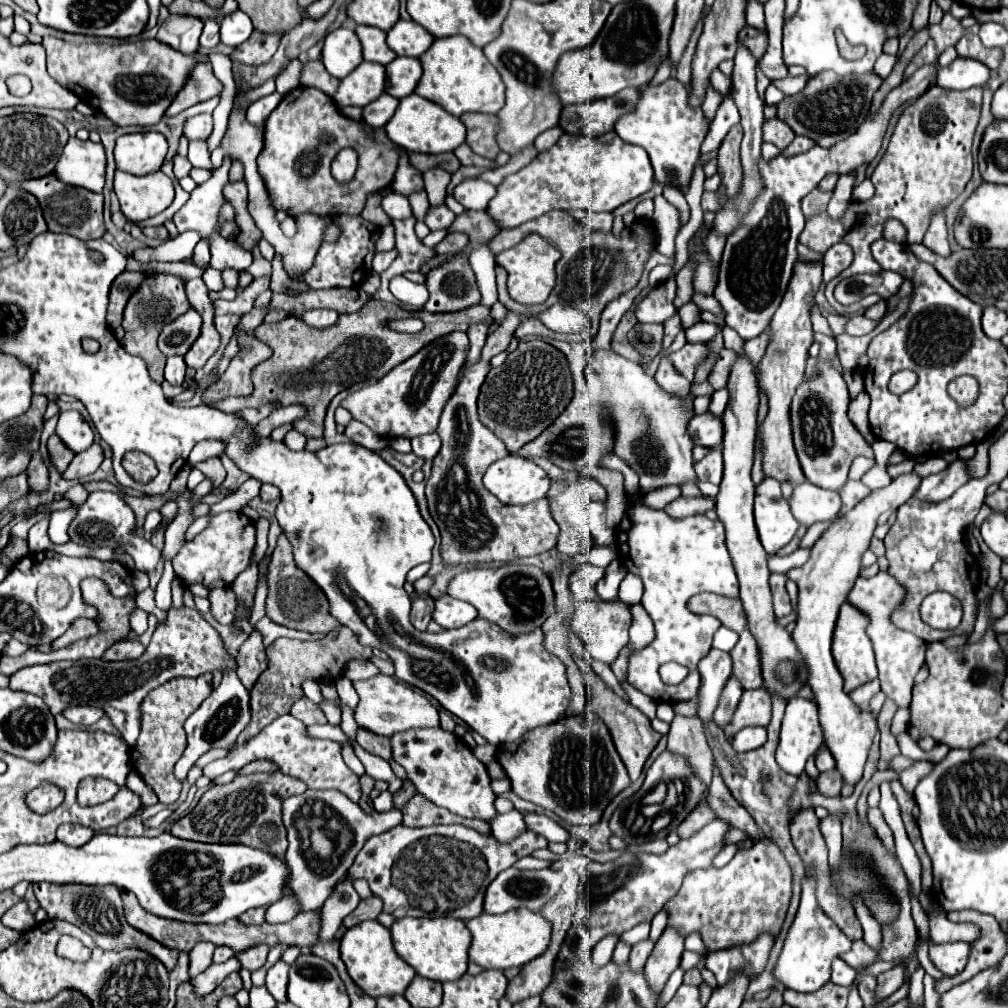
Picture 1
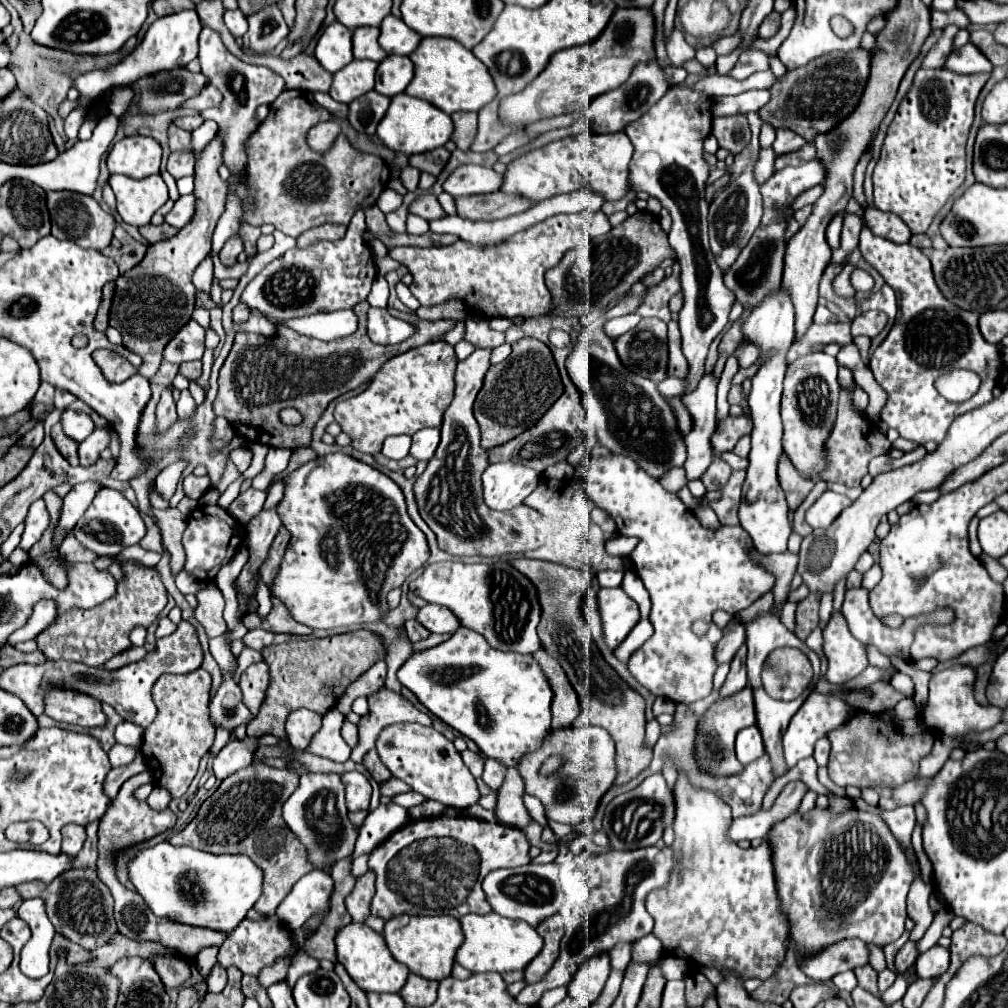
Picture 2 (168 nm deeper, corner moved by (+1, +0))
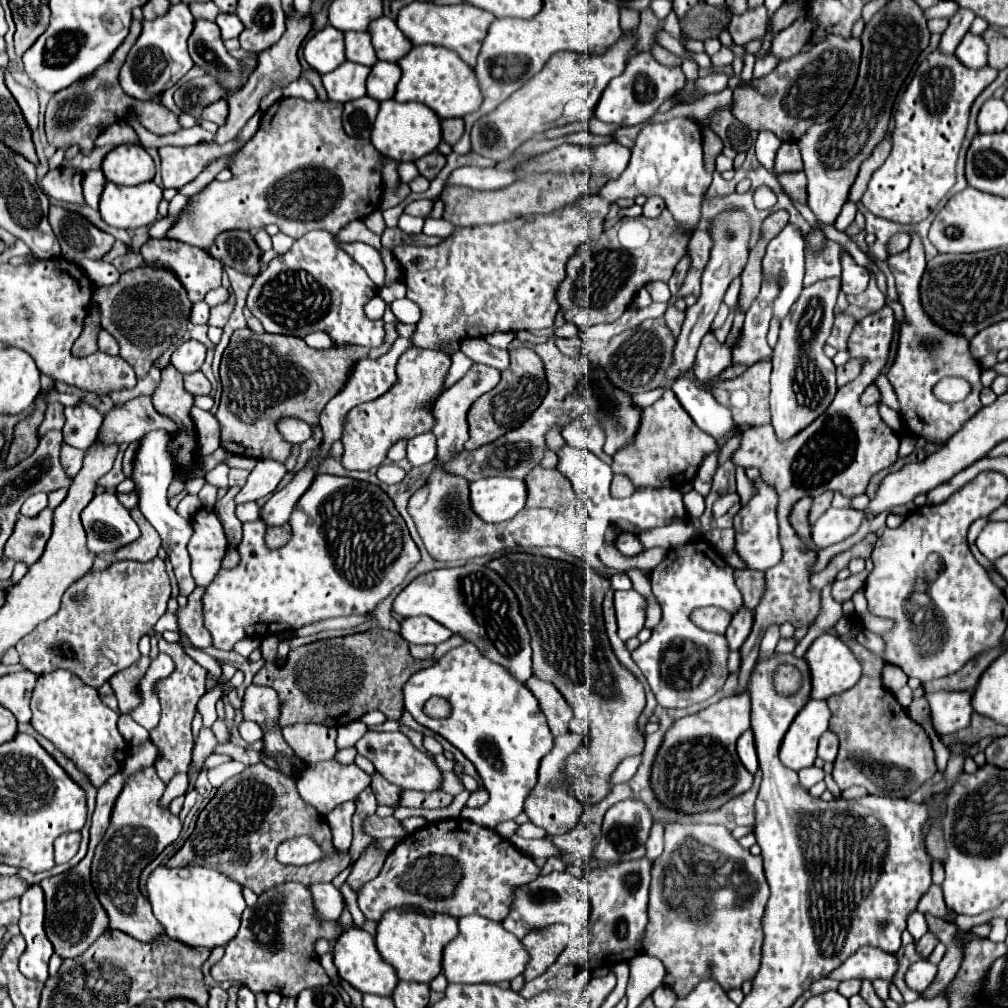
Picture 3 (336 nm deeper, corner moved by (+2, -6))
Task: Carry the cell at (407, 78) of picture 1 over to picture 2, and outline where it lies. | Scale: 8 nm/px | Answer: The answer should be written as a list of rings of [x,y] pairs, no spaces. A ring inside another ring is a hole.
[[[387,55],[377,67],[375,91],[387,97],[393,97],[393,95],[403,93],[411,79],[413,79],[411,59],[399,57],[399,55]]]

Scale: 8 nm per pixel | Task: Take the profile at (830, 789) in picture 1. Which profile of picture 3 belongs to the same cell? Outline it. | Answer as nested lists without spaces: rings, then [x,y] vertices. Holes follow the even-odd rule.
[[[848,633],[842,639],[862,663],[862,679],[850,691],[834,695],[826,701],[832,711],[830,731],[834,731],[840,741],[832,777],[842,791],[862,785],[870,795],[908,797],[936,773],[930,737],[906,715],[906,709],[898,705],[894,695],[882,687],[880,671],[884,661],[864,649],[856,641],[854,633]]]

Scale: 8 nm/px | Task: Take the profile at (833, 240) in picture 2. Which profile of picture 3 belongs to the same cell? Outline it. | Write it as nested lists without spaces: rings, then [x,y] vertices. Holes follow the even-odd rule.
[[[842,253],[842,291],[846,295],[860,295],[870,281],[868,269],[860,267],[848,253]]]

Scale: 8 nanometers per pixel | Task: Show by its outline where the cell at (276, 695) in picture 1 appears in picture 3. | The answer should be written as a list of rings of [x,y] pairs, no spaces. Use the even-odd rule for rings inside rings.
[[[380,627],[368,629],[358,635],[336,637],[298,647],[288,653],[288,659],[282,665],[276,665],[274,653],[270,653],[270,639],[264,639],[262,659],[266,663],[256,673],[254,683],[276,689],[280,699],[280,727],[292,723],[320,723],[328,727],[340,727],[360,719],[366,711],[372,709],[378,709],[388,719],[398,721],[404,711],[402,685],[412,673],[434,663],[434,659],[414,659],[402,635]]]

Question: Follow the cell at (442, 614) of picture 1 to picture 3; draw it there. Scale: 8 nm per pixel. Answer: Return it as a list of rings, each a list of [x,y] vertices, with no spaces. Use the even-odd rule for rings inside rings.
[[[426,615],[404,619],[400,635],[408,643],[416,643],[416,645],[424,645],[424,643],[438,645],[438,643],[448,641],[452,637],[452,633],[446,627],[442,627],[438,621],[426,617]]]

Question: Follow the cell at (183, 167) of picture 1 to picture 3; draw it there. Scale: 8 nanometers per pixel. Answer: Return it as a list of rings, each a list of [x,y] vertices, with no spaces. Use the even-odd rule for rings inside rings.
[[[232,140],[218,147],[212,143],[200,143],[192,147],[160,147],[160,173],[164,187],[182,187],[188,181],[196,179],[204,165],[220,155],[228,155],[238,147],[238,141]]]

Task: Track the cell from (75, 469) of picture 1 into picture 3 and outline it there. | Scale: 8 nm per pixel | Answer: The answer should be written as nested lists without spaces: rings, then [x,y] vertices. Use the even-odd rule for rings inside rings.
[[[138,397],[128,401],[124,407],[114,407],[100,427],[98,443],[100,445],[122,445],[122,443],[134,443],[142,435],[146,435],[152,429],[164,427],[170,431],[170,435],[178,435],[180,427],[166,415],[158,413],[152,407],[150,397]]]

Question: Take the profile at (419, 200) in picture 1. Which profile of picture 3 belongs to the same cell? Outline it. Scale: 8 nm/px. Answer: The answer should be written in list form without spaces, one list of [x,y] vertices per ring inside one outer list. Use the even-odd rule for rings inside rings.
[[[400,163],[398,173],[400,173],[400,181],[402,181],[402,183],[406,183],[406,185],[408,185],[412,179],[416,179],[416,177],[420,175],[414,163]]]

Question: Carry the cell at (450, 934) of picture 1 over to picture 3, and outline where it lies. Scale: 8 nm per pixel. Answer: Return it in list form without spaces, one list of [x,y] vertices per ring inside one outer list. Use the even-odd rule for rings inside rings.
[[[392,909],[388,911],[376,931],[376,947],[386,963],[390,963],[402,981],[430,983],[436,975],[442,973],[442,951],[450,939],[458,935],[458,923],[450,915],[434,913],[424,915],[416,911]]]

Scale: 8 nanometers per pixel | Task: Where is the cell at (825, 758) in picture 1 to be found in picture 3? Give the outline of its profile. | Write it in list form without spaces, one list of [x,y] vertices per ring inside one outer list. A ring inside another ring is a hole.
[[[826,731],[818,743],[818,757],[824,763],[832,763],[836,759],[836,753],[838,753],[838,739],[834,737],[832,731]]]

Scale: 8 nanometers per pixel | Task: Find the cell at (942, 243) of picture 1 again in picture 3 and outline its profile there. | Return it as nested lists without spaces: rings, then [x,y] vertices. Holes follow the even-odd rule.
[[[898,233],[898,235],[894,235],[894,237],[890,239],[890,243],[888,243],[888,253],[900,253],[900,251],[904,251],[904,249],[908,249],[908,247],[910,247],[910,235]]]

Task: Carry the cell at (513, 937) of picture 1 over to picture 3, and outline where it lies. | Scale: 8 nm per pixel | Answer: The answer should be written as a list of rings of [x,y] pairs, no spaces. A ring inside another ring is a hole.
[[[480,915],[458,919],[460,935],[452,939],[442,953],[442,973],[450,983],[500,983],[522,975],[530,955],[516,935],[510,935],[502,923],[494,923]]]

